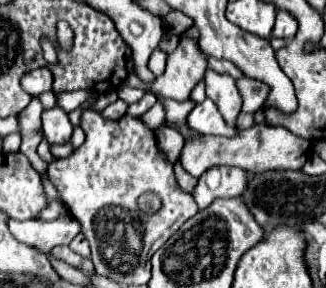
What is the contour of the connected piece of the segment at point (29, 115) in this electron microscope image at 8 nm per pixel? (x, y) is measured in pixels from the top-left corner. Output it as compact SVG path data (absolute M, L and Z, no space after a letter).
M33 98L31 104L19 114L19 124L21 124L21 152L31 160L35 170L43 176L43 172L47 174L49 164L41 160L37 154L37 146L43 140L41 114L43 114L43 104L39 102L39 98Z

